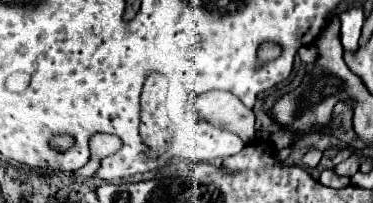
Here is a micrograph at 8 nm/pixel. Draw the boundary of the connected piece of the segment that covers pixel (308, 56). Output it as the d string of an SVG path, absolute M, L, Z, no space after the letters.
M313 44L313 46L301 46L299 48L299 58L305 62L305 64L315 64L319 56L319 48Z

